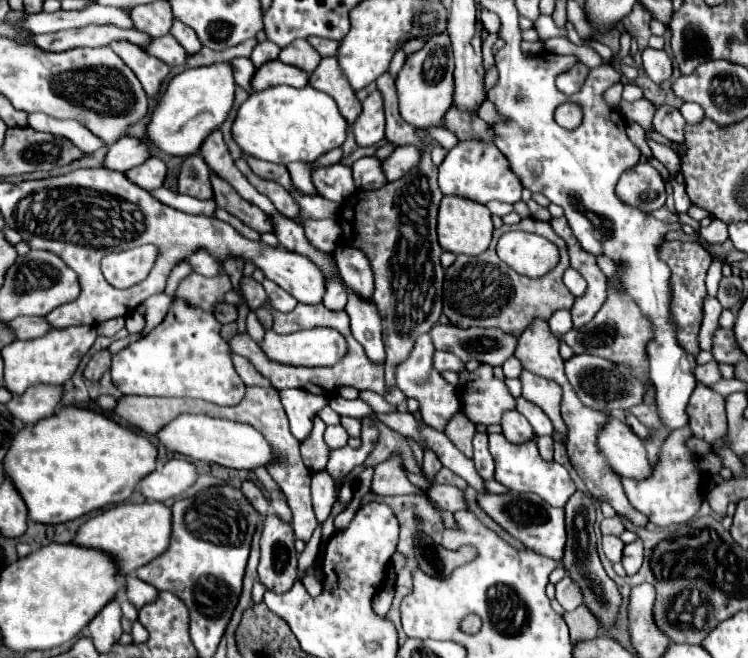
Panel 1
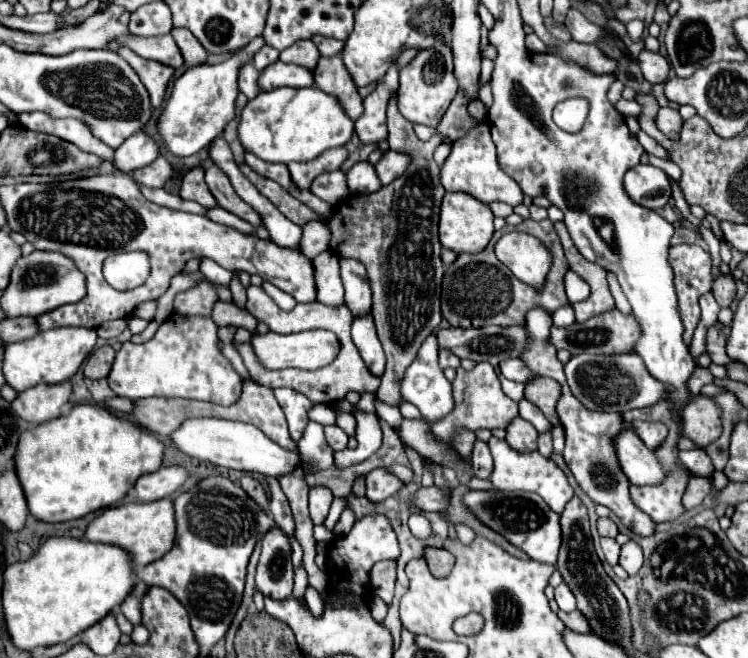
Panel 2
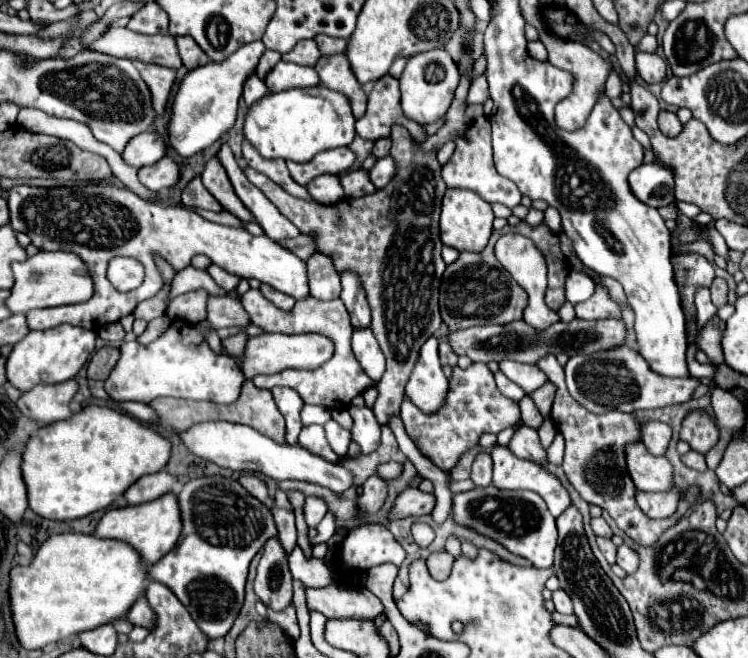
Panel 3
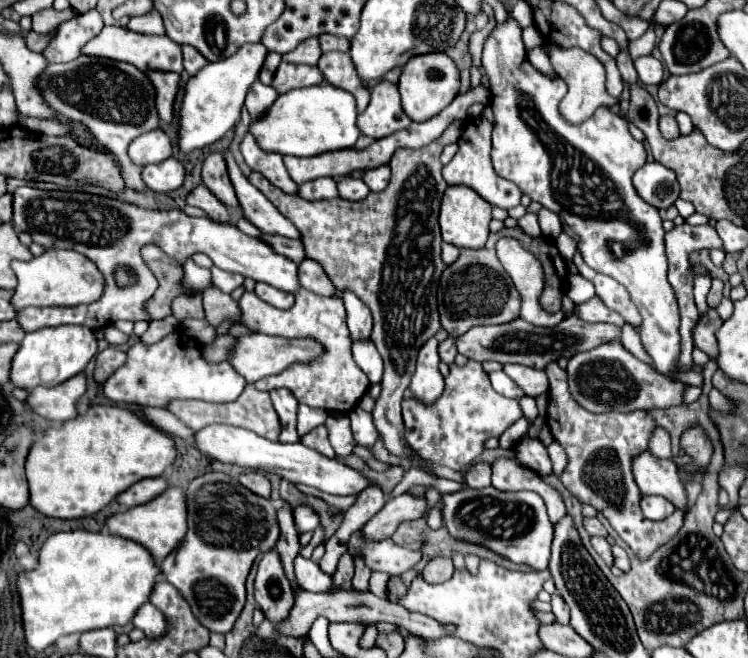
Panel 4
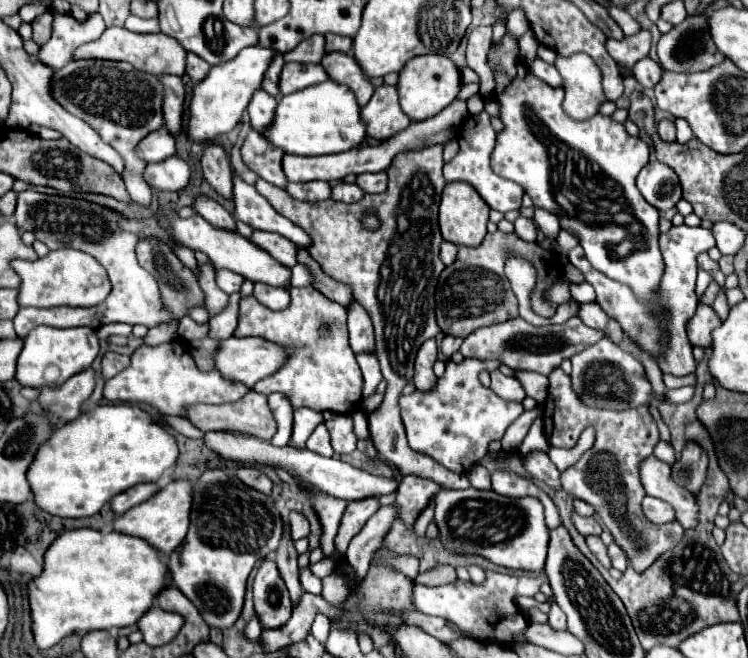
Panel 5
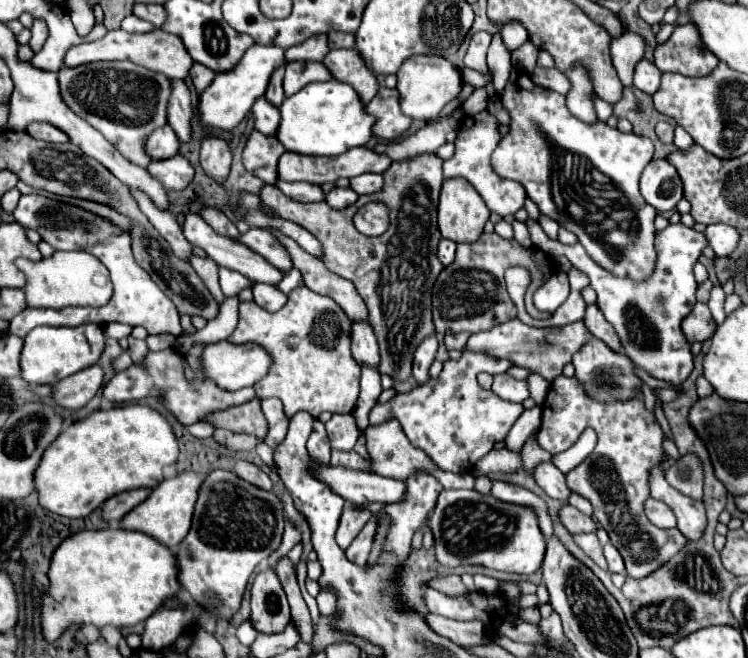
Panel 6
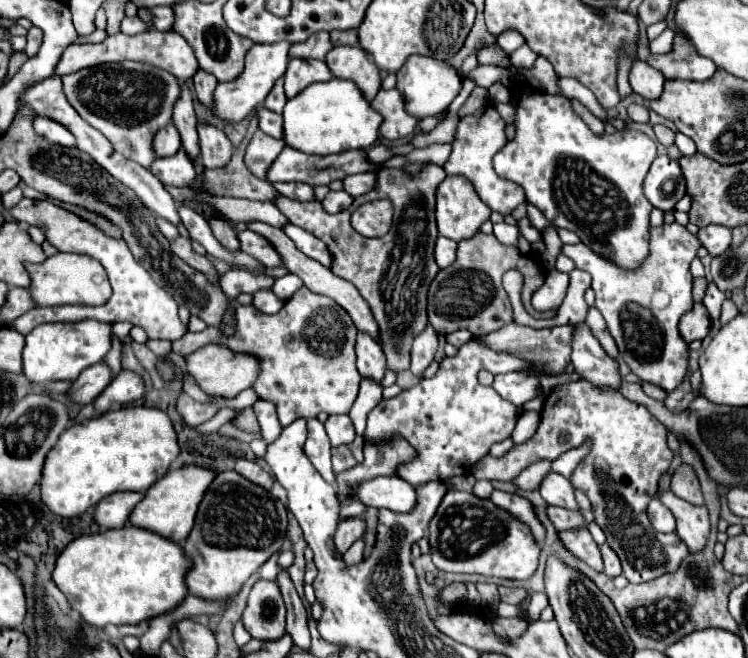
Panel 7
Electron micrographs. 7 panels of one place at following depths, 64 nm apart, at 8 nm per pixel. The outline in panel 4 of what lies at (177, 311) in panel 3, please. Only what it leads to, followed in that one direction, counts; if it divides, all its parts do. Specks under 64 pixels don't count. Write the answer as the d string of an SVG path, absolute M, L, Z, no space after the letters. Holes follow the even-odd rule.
M194 292L188 296L178 296L172 300L172 316L176 320L186 320L186 318L204 318L204 308L202 308L202 294Z

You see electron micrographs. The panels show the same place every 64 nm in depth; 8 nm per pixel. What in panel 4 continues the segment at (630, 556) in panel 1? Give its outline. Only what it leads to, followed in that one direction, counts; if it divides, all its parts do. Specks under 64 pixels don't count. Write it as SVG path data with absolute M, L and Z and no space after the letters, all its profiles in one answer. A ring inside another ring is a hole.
M618 544L612 546L612 552L614 552L614 564L616 564L620 570L628 572L628 570L630 570L630 556L628 556L628 552L626 552L622 546L618 546Z

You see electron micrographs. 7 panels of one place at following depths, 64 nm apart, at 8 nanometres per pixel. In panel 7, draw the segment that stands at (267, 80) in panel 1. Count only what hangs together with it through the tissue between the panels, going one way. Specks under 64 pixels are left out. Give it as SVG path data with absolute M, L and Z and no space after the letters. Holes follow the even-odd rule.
M294 58L290 60L288 70L284 74L284 90L288 98L294 98L312 82L328 82L328 80L332 80L332 72L322 60Z

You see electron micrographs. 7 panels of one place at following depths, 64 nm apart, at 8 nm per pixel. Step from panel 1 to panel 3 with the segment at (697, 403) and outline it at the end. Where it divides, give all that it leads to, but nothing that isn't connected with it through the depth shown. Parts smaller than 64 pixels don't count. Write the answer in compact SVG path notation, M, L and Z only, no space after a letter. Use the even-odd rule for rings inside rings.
M692 410L682 422L680 440L686 440L692 450L706 454L718 442L718 426L706 410Z

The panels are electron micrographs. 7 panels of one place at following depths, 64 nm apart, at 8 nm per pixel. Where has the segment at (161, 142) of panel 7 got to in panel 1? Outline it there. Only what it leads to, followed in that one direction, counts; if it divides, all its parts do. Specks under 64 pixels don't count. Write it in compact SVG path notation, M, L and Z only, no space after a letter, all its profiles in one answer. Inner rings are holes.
M122 136L118 142L108 146L108 152L104 156L104 168L126 172L132 166L142 164L146 158L148 158L148 148L140 140Z

